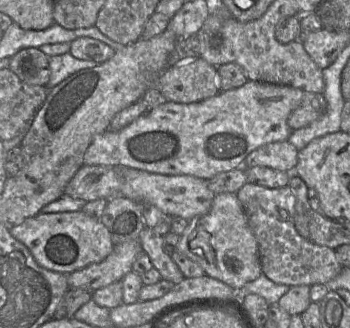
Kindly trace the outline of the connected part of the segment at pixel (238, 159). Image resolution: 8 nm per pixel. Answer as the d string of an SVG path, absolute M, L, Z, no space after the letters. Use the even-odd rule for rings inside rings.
M248 80L244 85L238 88L219 91L212 97L194 103L177 103L167 100L165 103L159 106L149 108L143 115L119 131L110 131L108 129L105 132L96 135L84 154L83 163L87 166L127 166L148 171L150 173L162 175L192 175L197 178L208 180L220 172L229 171L243 166L246 156L256 148L268 143L288 140L291 132L293 131L288 125L288 117L300 105L303 96L304 91L299 88Z

